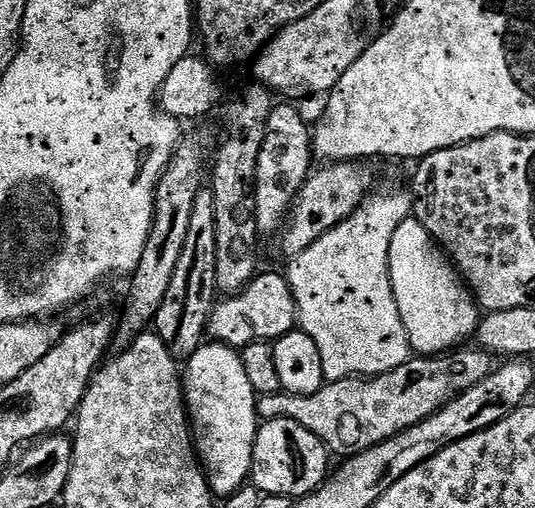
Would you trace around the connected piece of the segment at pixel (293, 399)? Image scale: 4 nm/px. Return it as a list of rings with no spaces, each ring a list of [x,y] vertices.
[[[478,348],[467,349],[438,356],[412,356],[405,364],[374,378],[356,376],[327,382],[309,396],[286,392],[264,394],[257,402],[259,416],[263,420],[297,420],[297,424],[309,428],[313,436],[321,439],[332,455],[340,454],[340,459],[346,460],[421,424],[421,420],[433,416],[461,396],[461,392],[473,388],[473,384],[481,384],[485,376],[494,372],[496,355]]]

